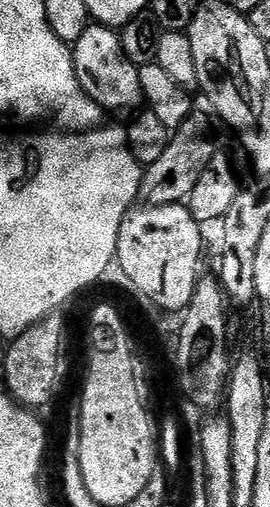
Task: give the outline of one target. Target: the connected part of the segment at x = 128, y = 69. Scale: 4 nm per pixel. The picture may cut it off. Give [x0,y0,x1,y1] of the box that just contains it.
[71,23,146,114]

